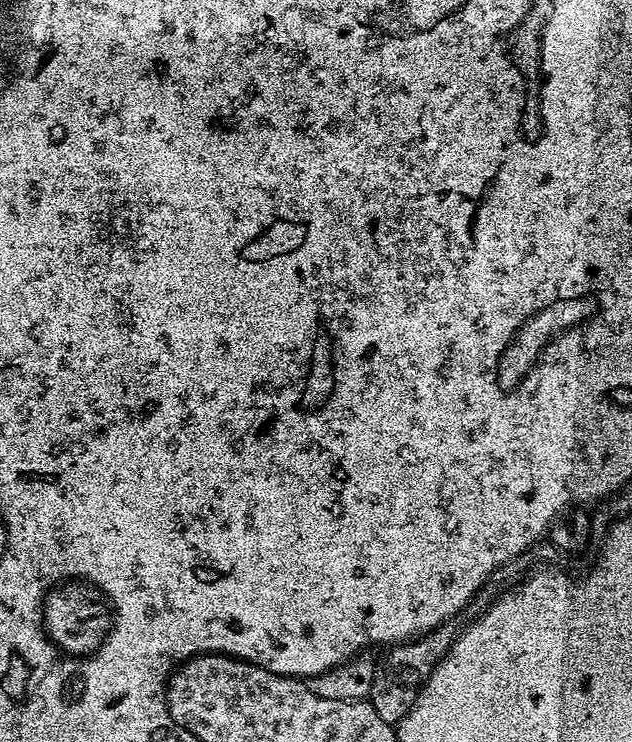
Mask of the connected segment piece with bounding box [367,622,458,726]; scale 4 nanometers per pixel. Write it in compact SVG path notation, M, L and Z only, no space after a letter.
M452 622L439 624L425 636L417 636L411 642L393 644L385 651L388 653L384 657L375 661L376 676L367 699L374 706L374 710L378 710L378 718L382 718L382 722L395 726L402 718L406 718L410 706L414 706L418 698L420 687L428 681L428 676L435 670L437 662L456 641L458 628L454 625Z

